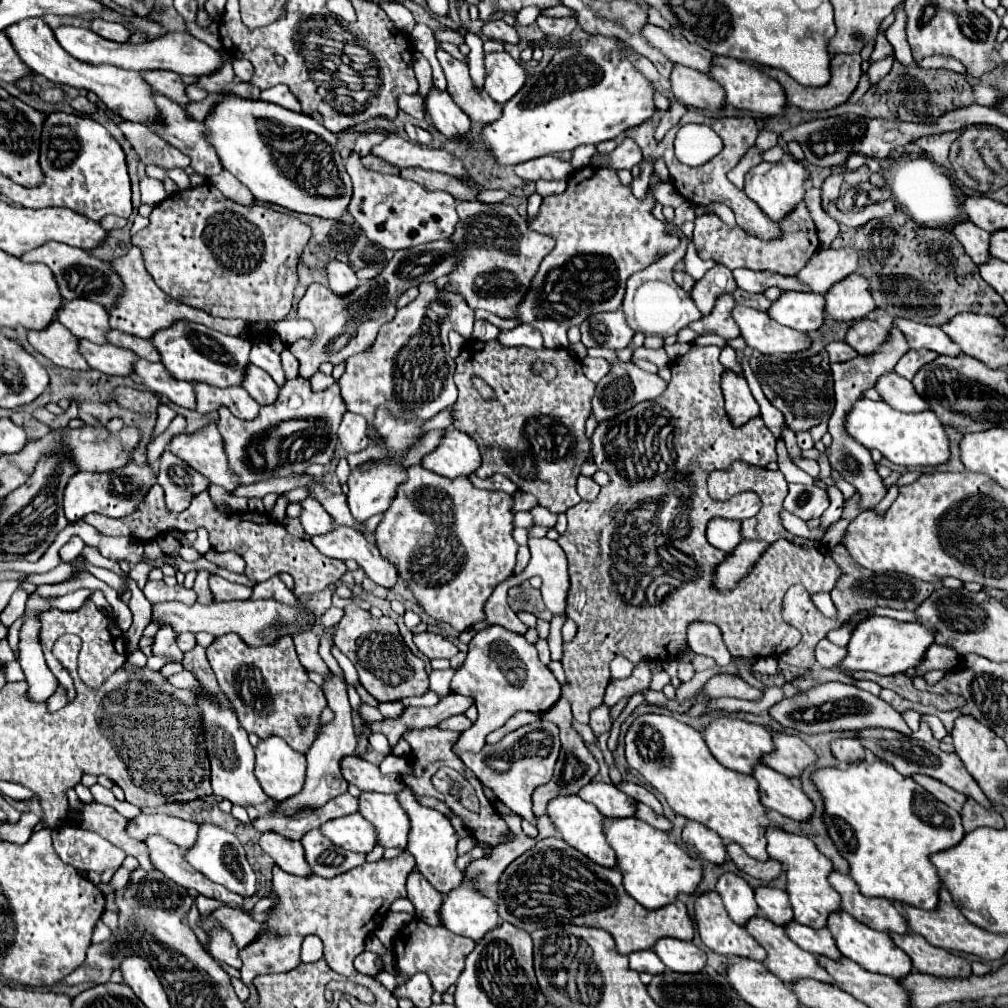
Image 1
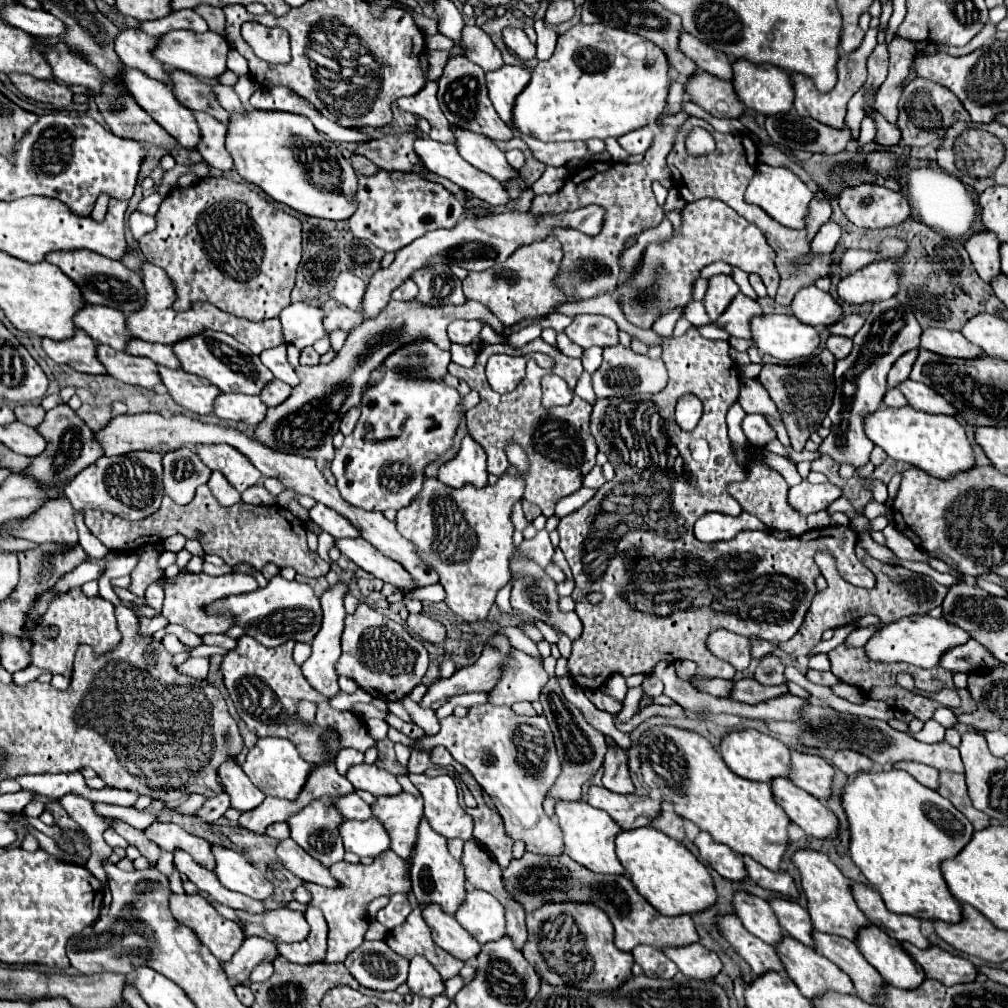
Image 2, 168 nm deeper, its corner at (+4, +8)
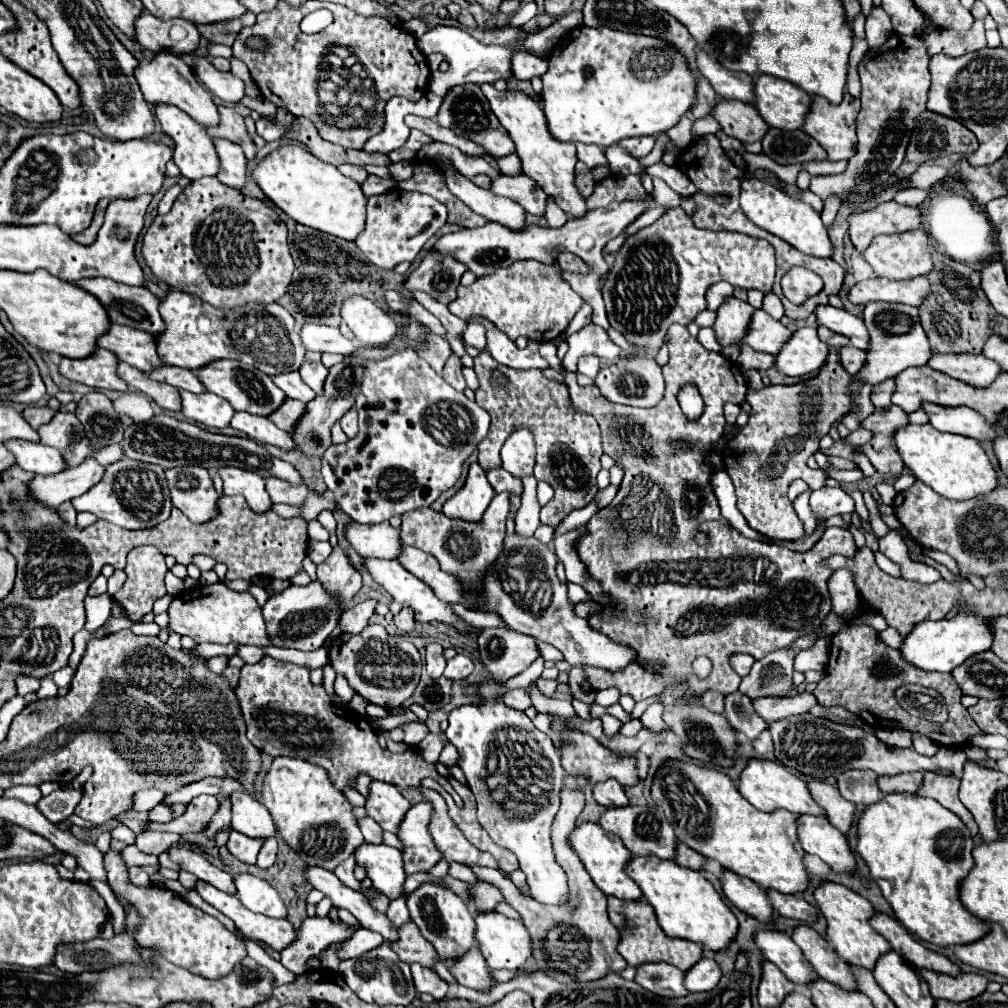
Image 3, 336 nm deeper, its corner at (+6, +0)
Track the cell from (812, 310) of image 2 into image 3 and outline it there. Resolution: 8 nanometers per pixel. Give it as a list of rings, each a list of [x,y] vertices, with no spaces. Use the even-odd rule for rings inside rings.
[[[820,306],[816,308],[816,316],[818,316],[820,326],[826,326],[842,336],[848,336],[852,340],[852,346],[860,350],[870,350],[870,334],[864,322],[856,318],[854,314],[834,308],[834,306]]]

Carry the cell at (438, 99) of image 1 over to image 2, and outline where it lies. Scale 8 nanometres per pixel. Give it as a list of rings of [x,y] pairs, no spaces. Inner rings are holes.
[[[452,126],[452,134],[460,156],[468,160],[472,166],[476,166],[478,170],[484,170],[486,174],[494,176],[500,182],[516,176],[514,168],[506,162],[504,152],[488,136],[458,126]]]

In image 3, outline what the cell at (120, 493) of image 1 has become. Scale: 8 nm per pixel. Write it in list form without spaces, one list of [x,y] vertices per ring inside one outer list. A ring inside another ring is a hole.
[[[122,458],[120,462],[110,464],[102,482],[92,486],[80,498],[74,498],[72,504],[76,506],[78,512],[92,512],[98,518],[108,520],[126,530],[152,528],[152,526],[164,522],[172,510],[164,470],[156,464],[136,462],[136,460],[128,460],[128,458]]]

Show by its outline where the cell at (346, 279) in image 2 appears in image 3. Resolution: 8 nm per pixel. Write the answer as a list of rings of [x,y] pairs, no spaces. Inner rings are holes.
[[[352,296],[342,306],[342,320],[364,348],[388,346],[396,334],[396,322],[374,302]]]

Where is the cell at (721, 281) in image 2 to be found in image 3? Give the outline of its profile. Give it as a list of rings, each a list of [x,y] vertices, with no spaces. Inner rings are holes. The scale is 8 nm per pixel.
[[[728,298],[718,308],[718,318],[714,322],[716,338],[722,346],[742,346],[742,338],[748,334],[750,320],[752,320],[754,308],[748,302],[742,302],[738,298]]]

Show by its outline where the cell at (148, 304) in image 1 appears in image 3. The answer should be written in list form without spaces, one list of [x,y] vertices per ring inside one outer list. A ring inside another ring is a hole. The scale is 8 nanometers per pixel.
[[[170,290],[160,302],[160,316],[166,330],[156,336],[160,360],[170,366],[200,370],[214,360],[240,360],[262,370],[268,376],[300,370],[306,348],[296,330],[296,320],[280,304],[248,302],[232,310],[216,310],[198,296]]]

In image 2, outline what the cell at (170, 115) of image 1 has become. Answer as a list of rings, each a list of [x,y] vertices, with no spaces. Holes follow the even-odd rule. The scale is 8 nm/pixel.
[[[192,112],[192,116],[196,118],[196,124],[200,128],[200,142],[196,148],[200,156],[216,170],[232,170],[232,158],[224,146],[226,124],[218,122],[206,112]]]

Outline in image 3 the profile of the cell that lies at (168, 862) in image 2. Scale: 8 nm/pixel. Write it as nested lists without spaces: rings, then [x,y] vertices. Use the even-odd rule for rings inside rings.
[[[128,845],[121,851],[127,867],[159,864],[158,857],[142,853],[135,845]]]

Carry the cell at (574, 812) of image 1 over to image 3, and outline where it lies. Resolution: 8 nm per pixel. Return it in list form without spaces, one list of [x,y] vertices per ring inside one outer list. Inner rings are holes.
[[[586,822],[582,826],[576,826],[576,830],[570,836],[572,848],[578,852],[578,856],[582,858],[588,874],[592,876],[594,884],[606,894],[606,896],[616,896],[620,900],[640,900],[642,892],[638,888],[638,884],[626,874],[626,864],[632,860],[632,852],[628,852],[628,848],[624,846],[622,838],[616,834],[610,834],[606,830],[602,830],[602,826]]]

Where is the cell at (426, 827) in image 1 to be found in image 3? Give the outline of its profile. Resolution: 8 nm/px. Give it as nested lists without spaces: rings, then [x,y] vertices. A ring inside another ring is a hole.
[[[422,884],[416,892],[412,892],[408,896],[406,904],[410,910],[412,922],[418,926],[420,934],[424,938],[428,938],[428,942],[432,942],[432,946],[438,952],[442,962],[450,964],[450,962],[458,960],[460,956],[464,956],[470,948],[478,948],[474,918],[470,916],[466,902],[462,898],[458,898],[452,890],[438,886],[438,884]]]

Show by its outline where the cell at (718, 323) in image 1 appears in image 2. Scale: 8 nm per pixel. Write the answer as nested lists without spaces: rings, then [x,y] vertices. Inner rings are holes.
[[[740,292],[740,294],[736,294],[732,298],[728,308],[712,324],[720,326],[722,330],[726,330],[730,336],[750,338],[750,318],[754,314],[762,314],[760,306],[752,298],[748,298],[748,296],[744,296]]]

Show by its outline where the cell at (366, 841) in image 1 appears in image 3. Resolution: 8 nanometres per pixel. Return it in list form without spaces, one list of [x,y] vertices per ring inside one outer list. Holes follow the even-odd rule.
[[[362,844],[354,852],[358,866],[362,866],[372,880],[372,886],[388,896],[390,900],[408,896],[404,892],[404,862],[402,862],[402,852],[396,848],[390,848],[386,844],[372,846],[372,844]]]

